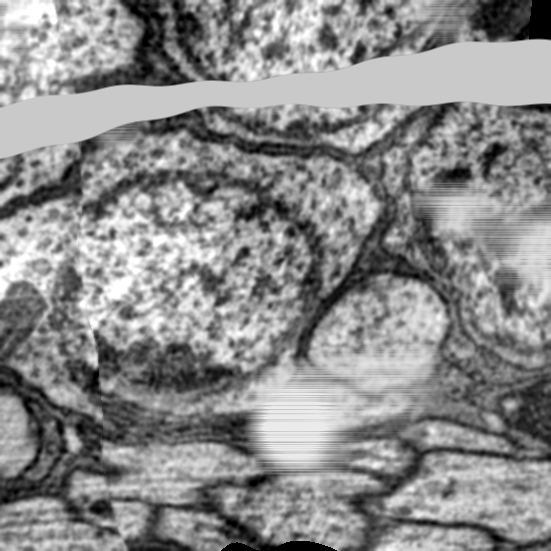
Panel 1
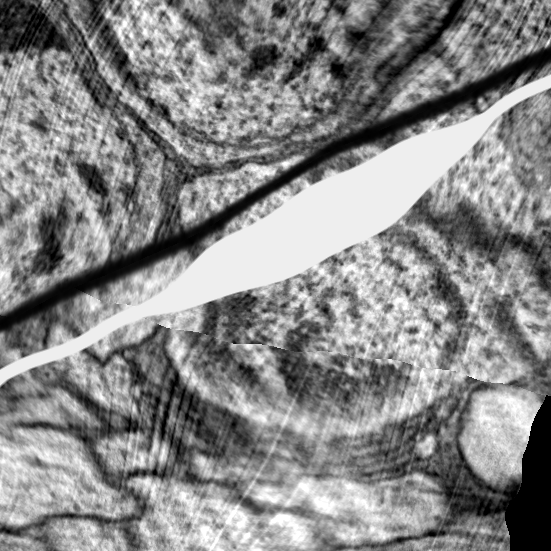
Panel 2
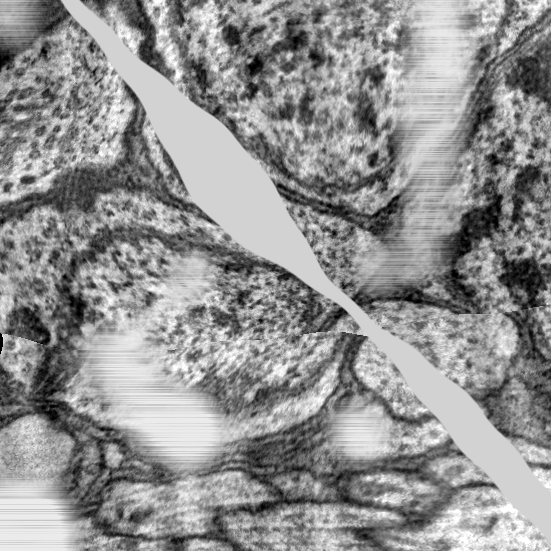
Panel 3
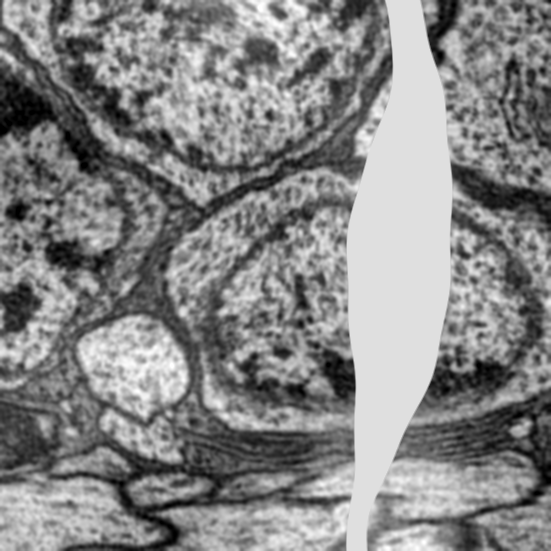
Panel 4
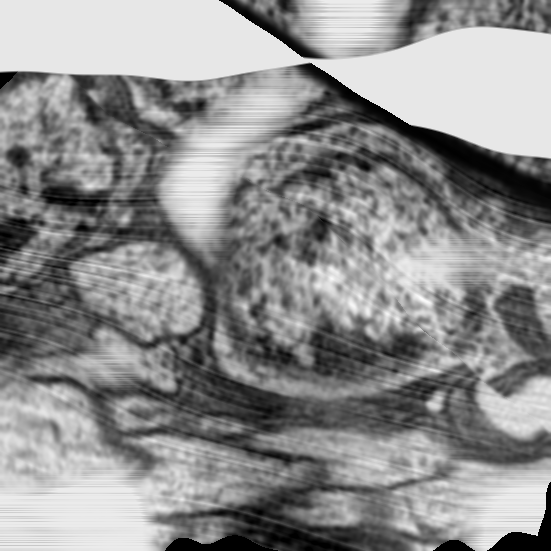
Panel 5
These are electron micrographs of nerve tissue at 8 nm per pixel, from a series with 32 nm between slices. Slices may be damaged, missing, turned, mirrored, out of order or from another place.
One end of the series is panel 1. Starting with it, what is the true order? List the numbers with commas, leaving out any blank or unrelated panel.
1, 3, 5, 4, 2

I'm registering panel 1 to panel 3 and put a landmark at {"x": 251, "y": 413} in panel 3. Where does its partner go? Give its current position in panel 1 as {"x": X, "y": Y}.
{"x": 205, "y": 388}

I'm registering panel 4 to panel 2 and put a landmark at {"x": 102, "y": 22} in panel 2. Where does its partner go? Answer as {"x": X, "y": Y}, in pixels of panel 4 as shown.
{"x": 88, "y": 70}

